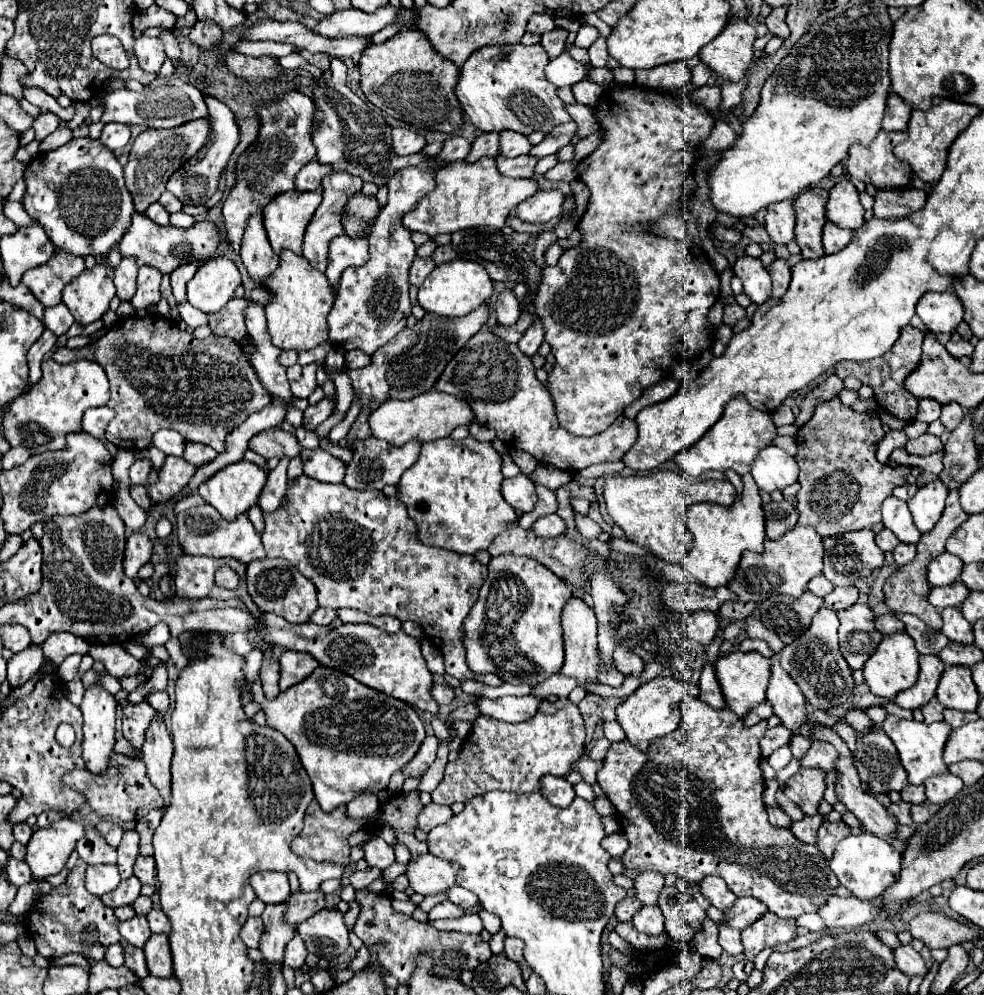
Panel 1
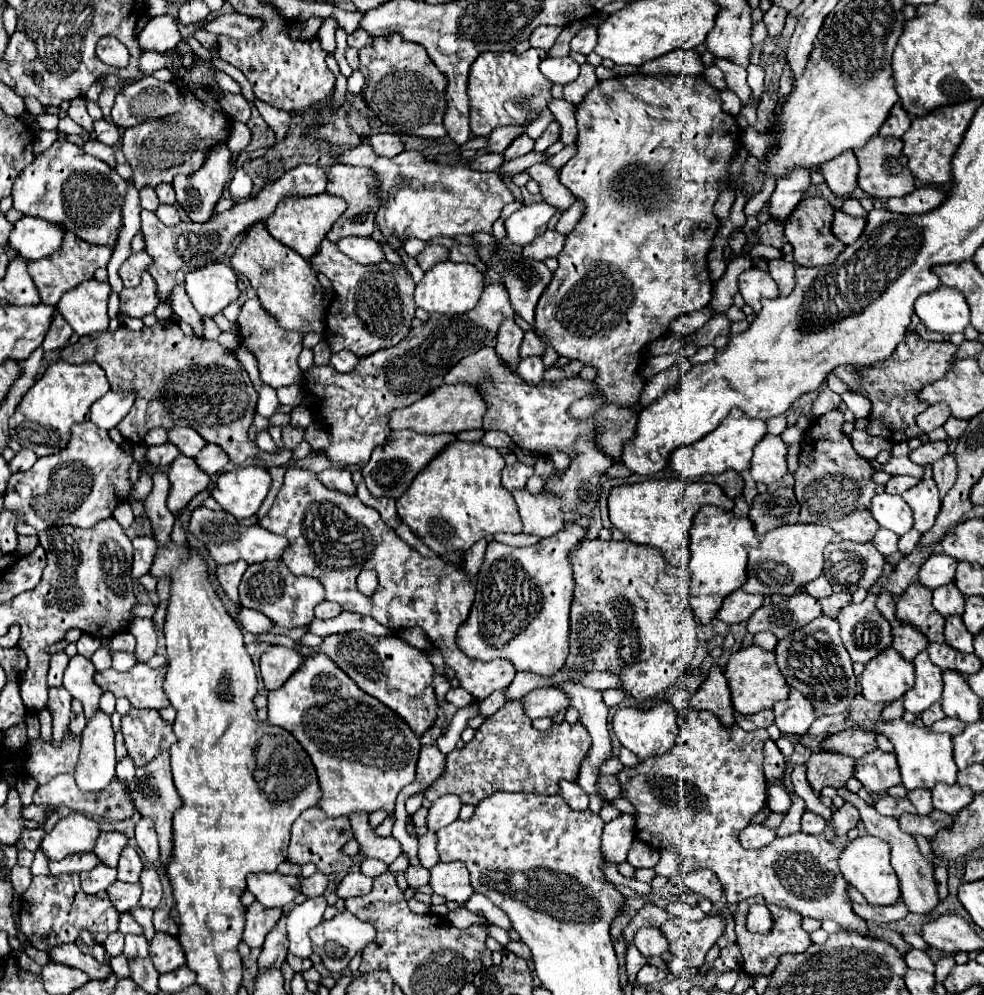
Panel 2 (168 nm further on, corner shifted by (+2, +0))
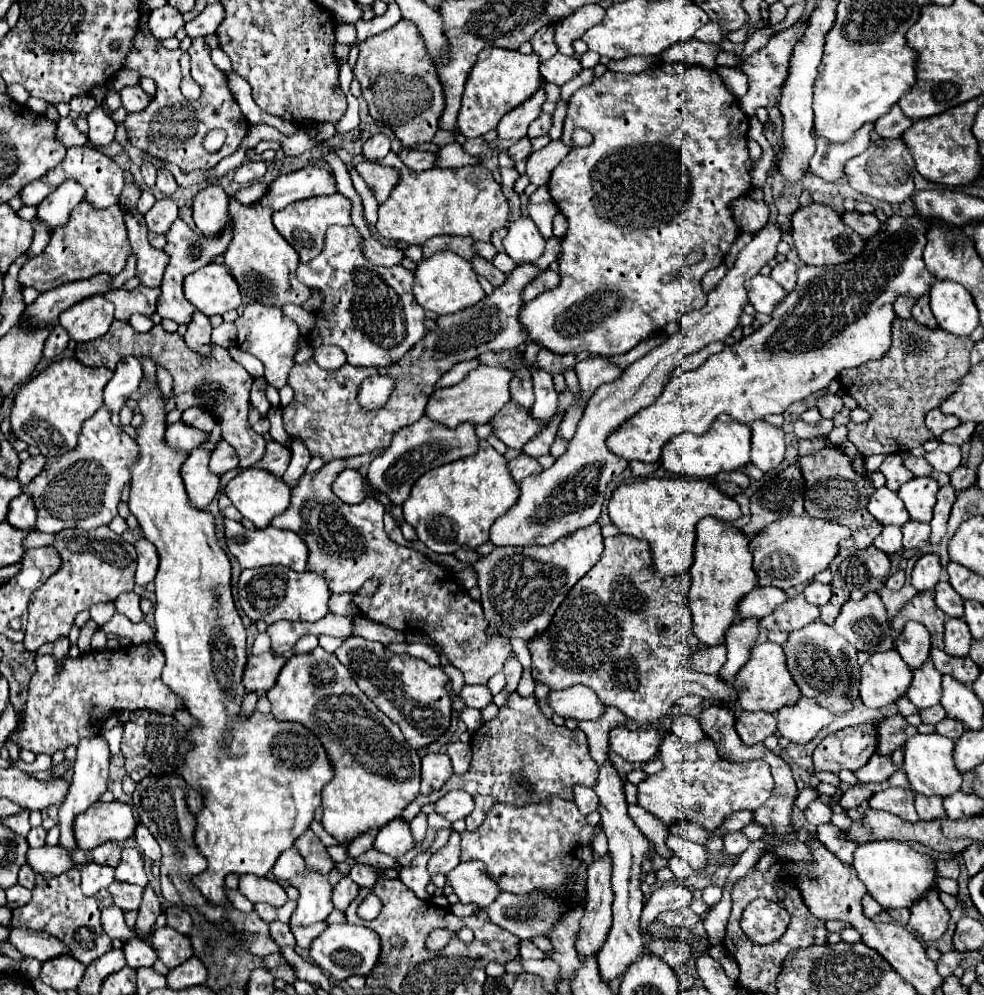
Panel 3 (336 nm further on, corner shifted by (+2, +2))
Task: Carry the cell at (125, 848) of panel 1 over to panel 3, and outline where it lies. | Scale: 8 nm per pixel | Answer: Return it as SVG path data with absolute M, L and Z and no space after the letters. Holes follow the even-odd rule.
M129 846L123 848L121 862L115 868L115 880L127 882L127 884L137 884L137 886L145 886L149 882L145 868L143 868L143 858L137 848L129 848Z

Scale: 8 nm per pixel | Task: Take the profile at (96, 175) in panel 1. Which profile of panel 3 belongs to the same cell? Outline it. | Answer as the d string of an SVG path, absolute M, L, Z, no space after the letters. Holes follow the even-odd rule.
M71 146L67 148L67 156L63 162L59 162L53 170L49 170L49 174L43 174L41 178L37 178L37 182L29 182L23 190L21 190L21 200L25 206L37 206L41 200L45 200L53 190L57 190L63 182L67 180L75 180L77 184L81 184L87 192L87 202L97 208L109 208L113 204L119 202L119 194L123 190L123 170L105 154L101 154L99 150L91 150L85 146Z

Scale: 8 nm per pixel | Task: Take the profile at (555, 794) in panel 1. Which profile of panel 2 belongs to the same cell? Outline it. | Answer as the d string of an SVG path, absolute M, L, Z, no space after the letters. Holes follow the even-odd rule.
M561 782L561 796L573 810L587 810L589 808L589 794L577 782Z

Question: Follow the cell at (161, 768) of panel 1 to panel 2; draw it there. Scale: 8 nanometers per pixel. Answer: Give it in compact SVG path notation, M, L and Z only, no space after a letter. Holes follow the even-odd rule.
M161 752L153 762L139 768L133 784L137 784L137 786L129 786L129 792L133 796L133 802L137 804L137 812L145 818L151 818L155 824L155 830L159 834L159 846L161 846L161 860L159 862L161 862L161 868L165 870L169 864L171 842L173 842L173 812L177 808L181 808L181 796L177 794L177 788L173 784L173 776L171 776L169 752Z

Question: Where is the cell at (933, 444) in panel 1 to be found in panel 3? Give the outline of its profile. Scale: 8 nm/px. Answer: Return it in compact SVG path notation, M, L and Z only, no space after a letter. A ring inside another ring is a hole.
M939 442L939 446L933 452L925 454L925 460L937 470L951 474L961 464L961 450L959 446L951 446L945 442Z

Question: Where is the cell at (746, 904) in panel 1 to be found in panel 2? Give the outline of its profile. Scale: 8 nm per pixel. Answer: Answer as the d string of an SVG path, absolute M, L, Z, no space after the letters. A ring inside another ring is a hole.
M705 916L701 921L671 918L661 926L663 936L669 942L671 962L669 972L673 976L691 978L705 964L705 954L723 934L725 922L719 916Z

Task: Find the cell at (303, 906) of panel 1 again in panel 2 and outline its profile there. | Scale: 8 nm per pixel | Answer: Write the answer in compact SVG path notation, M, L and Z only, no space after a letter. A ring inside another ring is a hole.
M287 912L283 914L283 918L277 922L277 926L267 934L265 944L263 944L263 952L257 960L259 964L259 972L263 972L265 968L281 968L281 964L285 962L287 956L287 930L285 930L285 918Z

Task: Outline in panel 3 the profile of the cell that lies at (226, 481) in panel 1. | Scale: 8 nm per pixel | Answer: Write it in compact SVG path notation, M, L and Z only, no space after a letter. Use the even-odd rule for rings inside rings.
M249 468L249 470L243 470L239 472L233 480L229 480L229 484L225 486L225 494L227 498L233 502L233 506L247 518L251 520L257 528L265 528L269 526L269 522L273 520L273 516L281 514L287 506L289 506L289 498L291 498L291 490L289 486L269 474L267 470L261 470L261 468Z

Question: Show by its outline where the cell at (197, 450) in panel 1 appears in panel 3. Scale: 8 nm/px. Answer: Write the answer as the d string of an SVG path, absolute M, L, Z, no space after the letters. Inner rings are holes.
M219 440L215 450L211 452L211 458L209 458L209 470L217 476L223 476L225 472L237 468L239 464L239 458L235 454L235 450L225 442L225 440Z

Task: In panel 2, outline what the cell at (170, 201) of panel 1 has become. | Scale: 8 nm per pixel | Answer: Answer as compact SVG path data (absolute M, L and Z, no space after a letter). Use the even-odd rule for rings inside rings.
M159 184L155 186L155 192L163 204L175 204L175 190L171 184Z

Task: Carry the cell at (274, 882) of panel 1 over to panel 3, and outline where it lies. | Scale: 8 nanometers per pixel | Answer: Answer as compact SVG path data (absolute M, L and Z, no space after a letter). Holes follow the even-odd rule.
M255 874L239 876L239 892L253 904L265 902L271 906L283 906L289 900L285 888L279 882Z

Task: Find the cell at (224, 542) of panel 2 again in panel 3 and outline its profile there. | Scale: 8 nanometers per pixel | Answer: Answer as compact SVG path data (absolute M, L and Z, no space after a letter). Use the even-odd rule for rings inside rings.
M223 518L223 528L225 528L225 546L227 552L233 554L239 562L239 566L245 568L259 568L267 564L281 564L287 566L295 572L305 572L307 564L307 546L305 542L291 530L277 530L273 526L267 526L263 530L249 530L241 522Z

